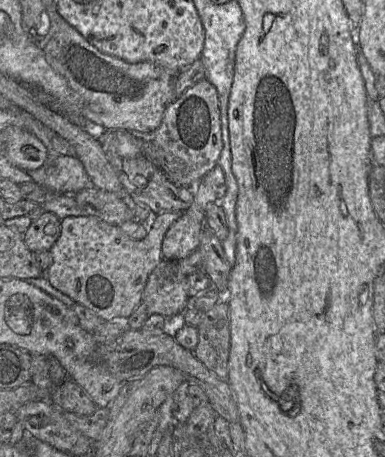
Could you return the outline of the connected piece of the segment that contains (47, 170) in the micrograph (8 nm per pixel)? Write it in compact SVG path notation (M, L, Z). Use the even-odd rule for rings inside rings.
M59 154L49 160L48 155L43 166L26 172L34 182L49 192L73 194L92 186L82 162L77 157Z

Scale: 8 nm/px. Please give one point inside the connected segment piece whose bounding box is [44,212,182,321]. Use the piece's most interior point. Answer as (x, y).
(93, 262)

